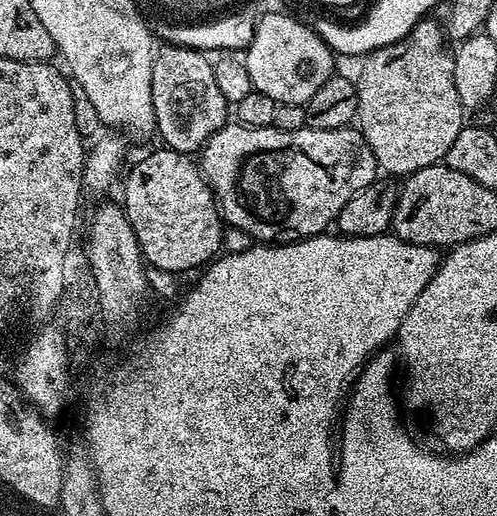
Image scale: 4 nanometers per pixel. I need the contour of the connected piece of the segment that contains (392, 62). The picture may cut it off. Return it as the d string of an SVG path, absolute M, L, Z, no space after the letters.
M423 19L396 43L385 45L365 54L363 73L358 75L358 109L356 125L362 138L372 147L374 158L384 172L406 177L426 166L441 162L464 127L464 110L460 95L456 95L454 55L448 48L448 38L441 24Z

